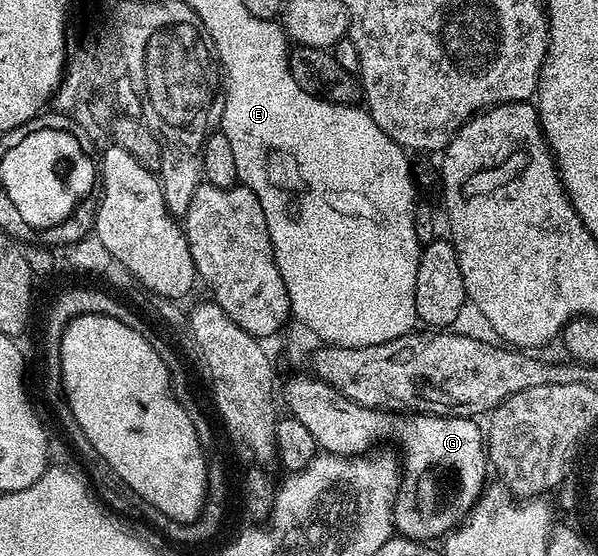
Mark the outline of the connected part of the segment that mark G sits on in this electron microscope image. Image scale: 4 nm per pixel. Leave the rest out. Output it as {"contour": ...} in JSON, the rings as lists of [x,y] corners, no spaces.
{"contour":[[[299,376],[293,381],[293,386],[289,386],[287,391],[289,398],[288,413],[299,420],[299,424],[303,424],[303,428],[307,428],[307,432],[311,432],[311,436],[315,436],[318,447],[327,454],[344,454],[346,456],[361,456],[366,452],[372,451],[373,445],[376,442],[381,442],[384,438],[390,438],[393,442],[398,442],[401,445],[400,457],[403,459],[403,477],[401,479],[401,489],[397,492],[397,499],[393,505],[393,525],[396,533],[402,538],[415,538],[418,540],[429,540],[425,538],[437,538],[449,533],[464,519],[465,515],[469,513],[469,509],[477,503],[481,496],[481,491],[487,485],[487,455],[486,455],[486,439],[483,437],[482,427],[476,426],[476,421],[473,418],[437,418],[434,414],[411,414],[408,412],[390,412],[387,410],[372,410],[366,406],[355,404],[351,400],[347,400],[341,393],[339,393],[332,386],[321,382],[320,379],[314,376]]]}

